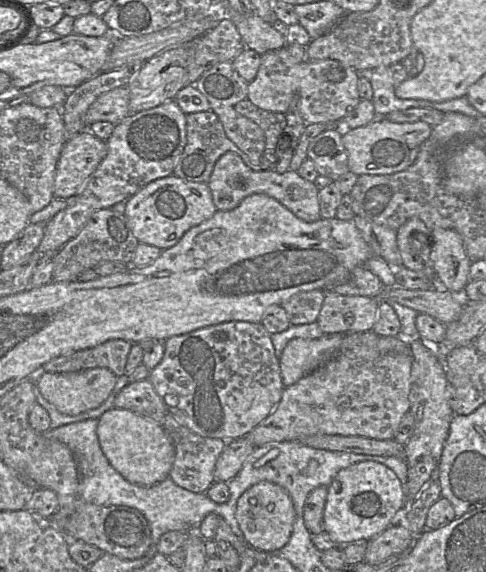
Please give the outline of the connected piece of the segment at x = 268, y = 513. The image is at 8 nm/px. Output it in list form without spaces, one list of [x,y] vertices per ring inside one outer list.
[[[261,481],[247,489],[237,502],[235,517],[246,542],[268,553],[285,546],[292,534],[296,511],[288,492],[280,485]]]

